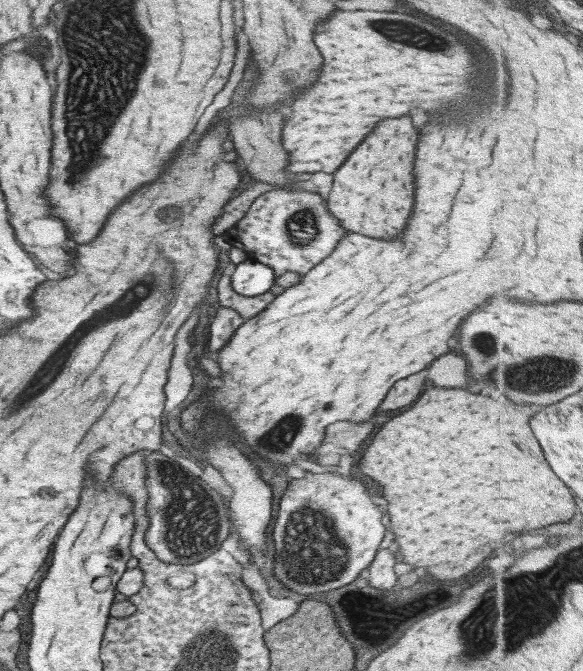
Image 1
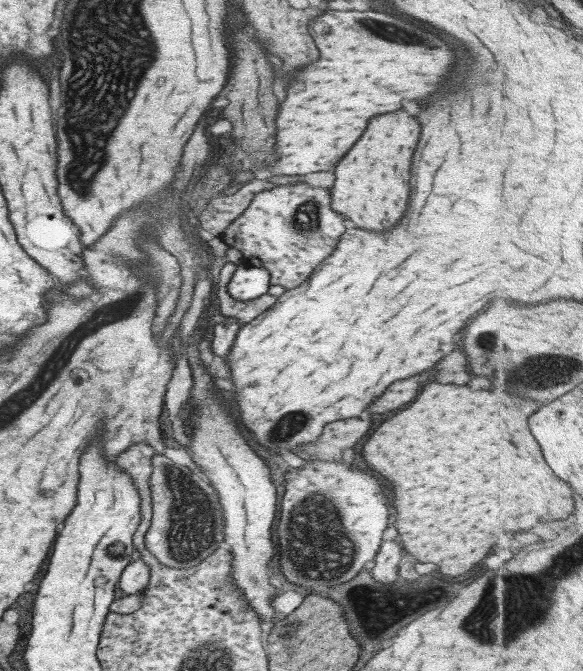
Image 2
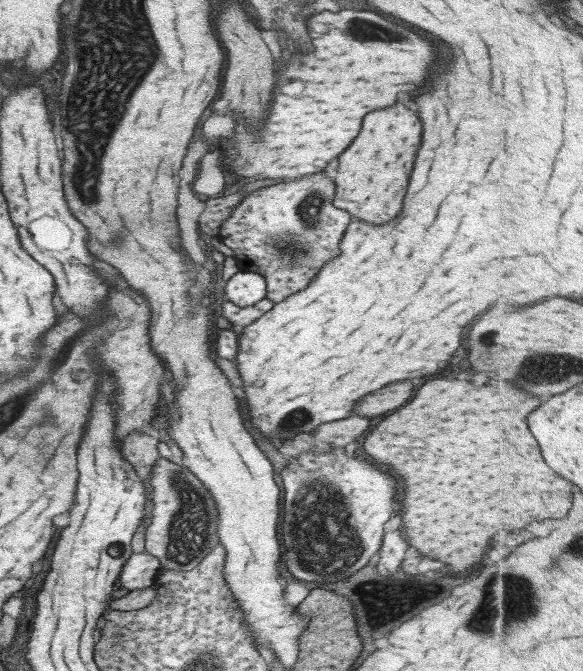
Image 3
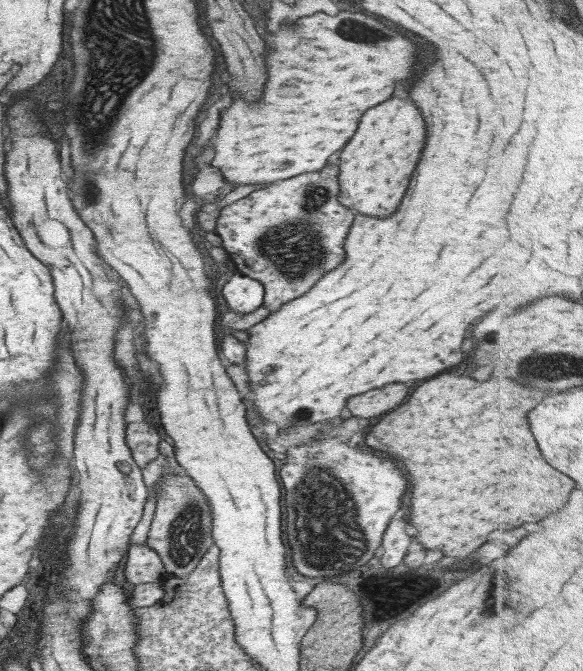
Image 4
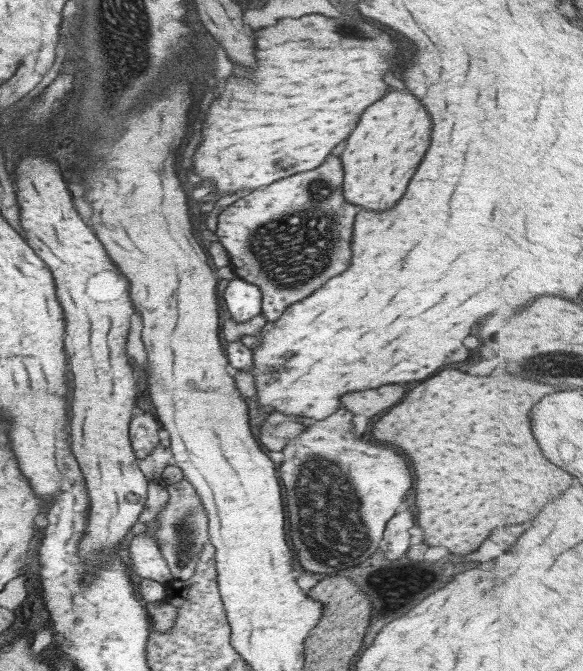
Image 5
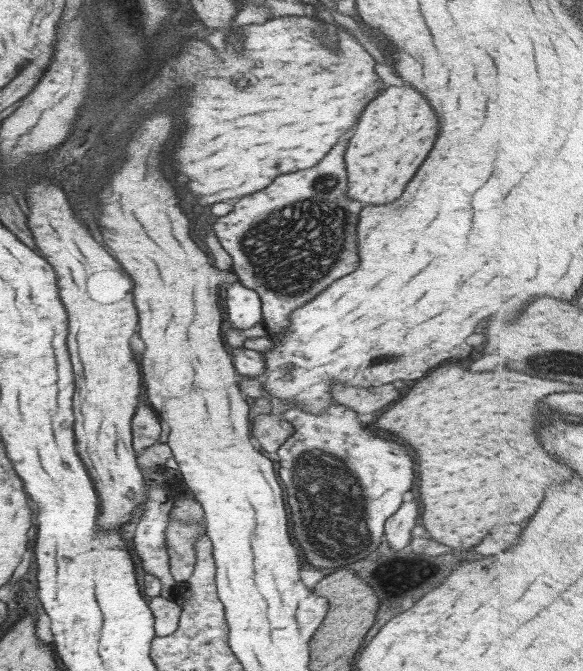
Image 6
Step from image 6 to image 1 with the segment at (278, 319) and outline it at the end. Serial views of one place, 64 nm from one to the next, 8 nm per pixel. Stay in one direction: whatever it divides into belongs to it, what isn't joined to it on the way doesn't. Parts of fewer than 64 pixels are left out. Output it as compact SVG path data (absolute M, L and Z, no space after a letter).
M275 189L253 199L243 217L227 229L223 237L233 248L243 250L249 260L269 266L274 278L285 272L295 272L302 277L333 252L346 232L329 213L319 193Z

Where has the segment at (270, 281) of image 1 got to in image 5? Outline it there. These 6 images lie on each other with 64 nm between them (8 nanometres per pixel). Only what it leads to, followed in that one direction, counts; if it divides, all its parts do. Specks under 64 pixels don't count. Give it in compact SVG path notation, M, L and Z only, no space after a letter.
M233 277L223 290L223 302L235 322L247 322L261 312L262 296L257 286Z

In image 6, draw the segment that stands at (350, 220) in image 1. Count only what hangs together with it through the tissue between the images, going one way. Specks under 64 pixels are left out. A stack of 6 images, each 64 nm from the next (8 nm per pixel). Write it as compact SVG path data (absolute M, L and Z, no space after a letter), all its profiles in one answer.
M389 86L365 106L345 152L347 195L364 205L391 203L425 160L437 134L437 116L409 86Z

